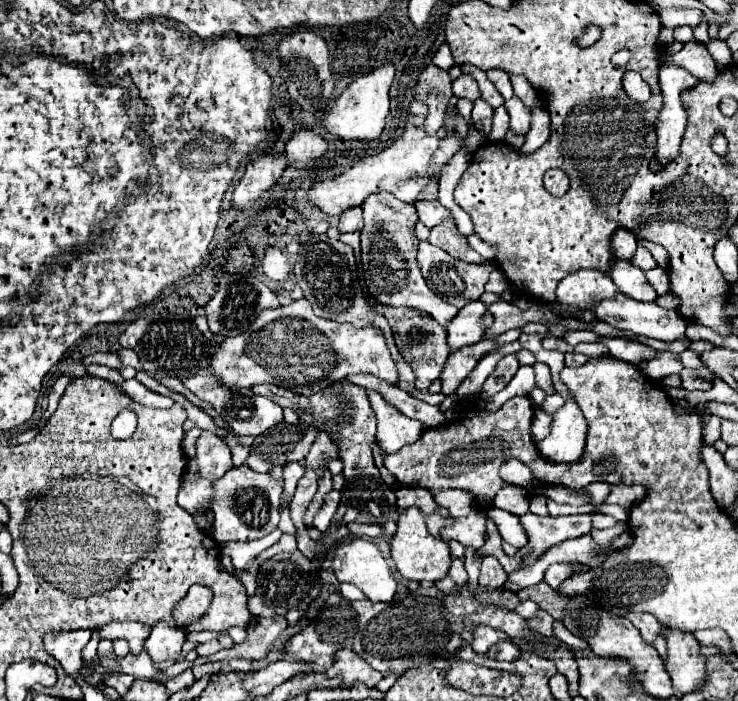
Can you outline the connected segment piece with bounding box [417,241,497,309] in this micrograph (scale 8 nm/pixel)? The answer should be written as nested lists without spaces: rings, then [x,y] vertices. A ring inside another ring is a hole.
[[[427,241],[419,243],[417,265],[419,265],[419,269],[421,269],[427,285],[431,287],[431,291],[435,295],[439,295],[443,301],[449,301],[451,305],[455,305],[457,309],[461,309],[469,301],[477,301],[481,297],[481,293],[485,291],[483,287],[489,281],[491,271],[497,267],[493,261],[487,261],[483,265],[471,265],[471,263],[465,263],[465,261],[457,261],[457,259],[449,257],[449,253],[445,253],[443,249],[437,249],[433,245],[429,245]]]

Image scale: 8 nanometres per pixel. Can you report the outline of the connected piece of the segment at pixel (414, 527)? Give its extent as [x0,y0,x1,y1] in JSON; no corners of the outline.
[391,507,451,581]

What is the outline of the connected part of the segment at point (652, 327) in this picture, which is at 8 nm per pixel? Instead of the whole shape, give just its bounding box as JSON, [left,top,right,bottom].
[593,293,687,341]

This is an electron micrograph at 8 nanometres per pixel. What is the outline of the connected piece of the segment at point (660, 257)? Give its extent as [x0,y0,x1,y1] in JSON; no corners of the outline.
[641,241,669,269]

